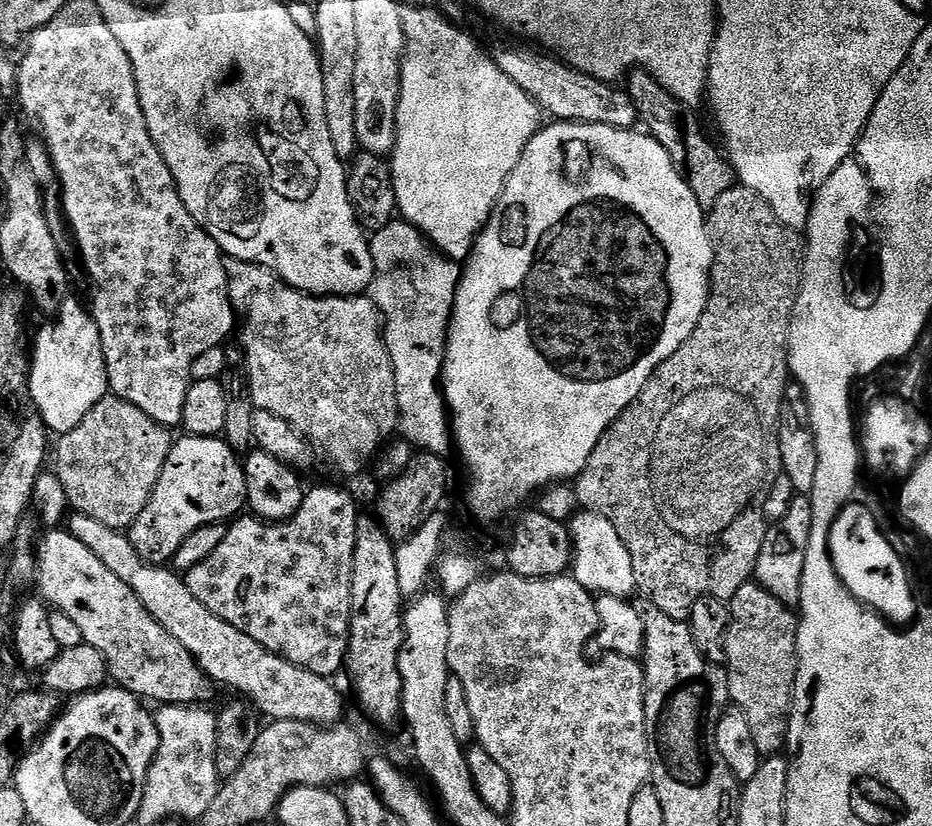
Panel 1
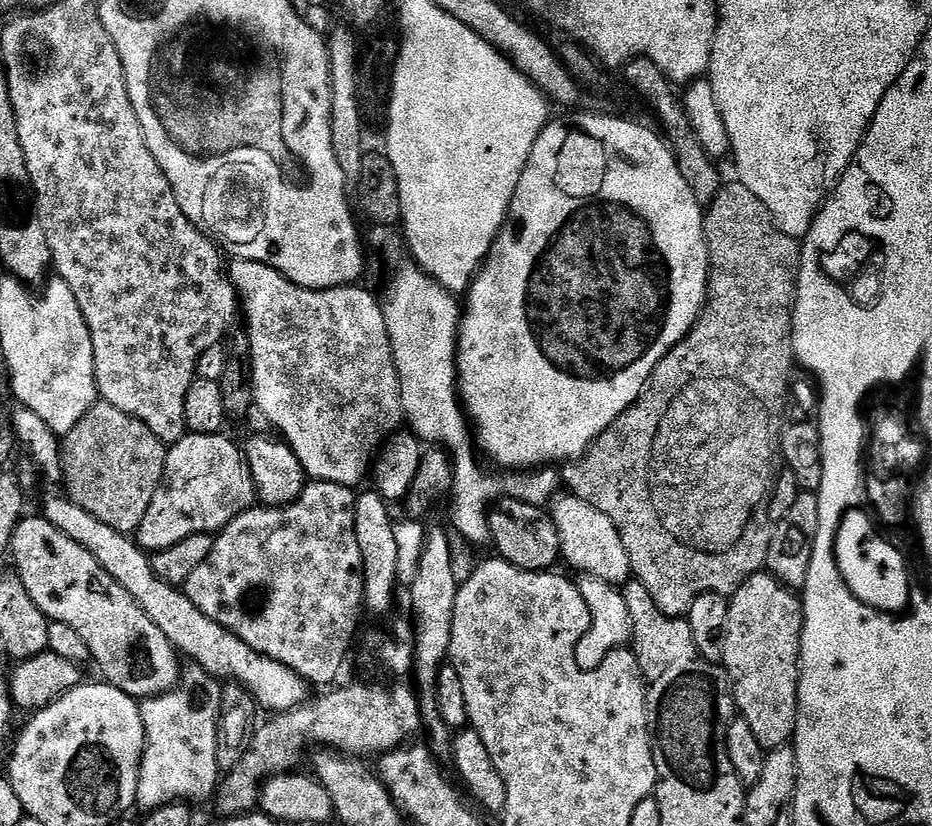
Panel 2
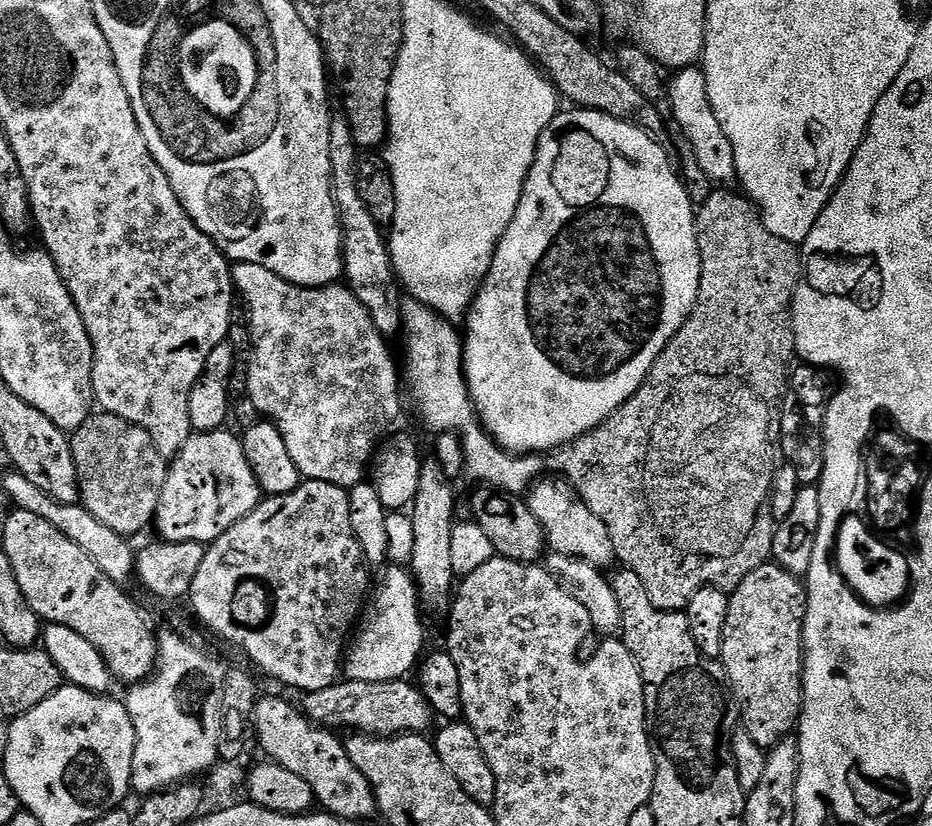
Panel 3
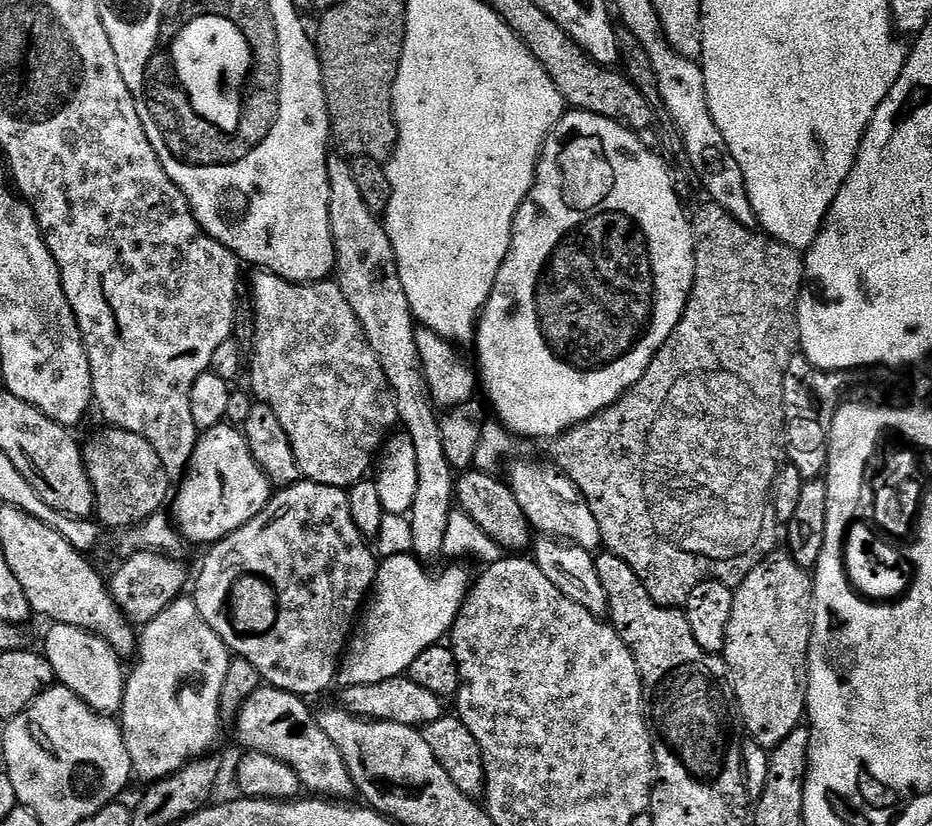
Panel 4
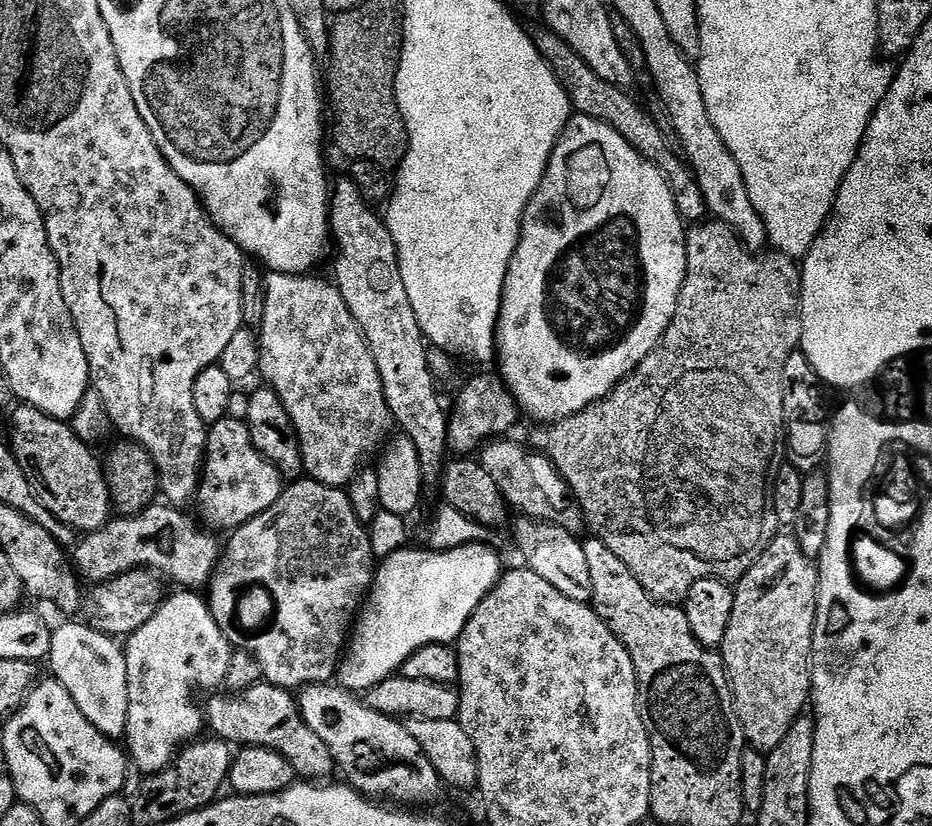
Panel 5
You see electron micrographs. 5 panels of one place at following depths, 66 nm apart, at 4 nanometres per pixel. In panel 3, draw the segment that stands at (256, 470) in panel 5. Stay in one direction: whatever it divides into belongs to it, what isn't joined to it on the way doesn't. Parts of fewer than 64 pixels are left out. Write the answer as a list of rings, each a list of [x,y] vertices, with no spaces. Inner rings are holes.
[[[228,430],[198,432],[188,439],[186,446],[182,446],[180,453],[171,461],[161,502],[157,506],[154,528],[160,531],[160,540],[198,542],[207,546],[226,534],[226,530],[233,528],[242,518],[249,516],[261,499],[262,489],[246,458],[241,437],[231,436]]]

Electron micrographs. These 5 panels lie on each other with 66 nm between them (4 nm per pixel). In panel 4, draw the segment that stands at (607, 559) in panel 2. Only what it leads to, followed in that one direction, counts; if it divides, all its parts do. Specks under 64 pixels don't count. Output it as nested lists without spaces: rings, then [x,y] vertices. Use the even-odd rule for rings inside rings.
[[[515,460],[508,464],[513,463],[508,468],[506,483],[512,489],[512,497],[518,502],[518,506],[522,506],[522,514],[526,514],[533,529],[545,537],[577,544],[579,548],[599,549],[602,543],[598,523],[590,512],[590,506],[581,499],[571,483],[562,479],[562,473],[555,463],[539,464],[536,460]]]

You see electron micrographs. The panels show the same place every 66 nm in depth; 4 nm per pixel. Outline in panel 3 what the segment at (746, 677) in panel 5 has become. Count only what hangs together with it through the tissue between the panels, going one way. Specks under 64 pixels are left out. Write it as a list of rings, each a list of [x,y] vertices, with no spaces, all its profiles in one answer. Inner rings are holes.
[[[767,562],[758,566],[753,573],[750,573],[742,583],[734,589],[729,597],[729,613],[726,614],[726,624],[724,632],[724,641],[722,642],[721,654],[719,659],[724,662],[724,668],[728,671],[727,683],[730,685],[730,692],[736,695],[736,700],[740,703],[740,720],[743,731],[750,734],[750,738],[754,738],[754,742],[758,742],[758,746],[762,749],[770,749],[778,742],[782,742],[788,736],[793,735],[794,729],[800,722],[800,709],[804,707],[804,619],[808,613],[808,590],[805,581],[799,576],[790,574],[782,567],[781,564],[775,562]]]

